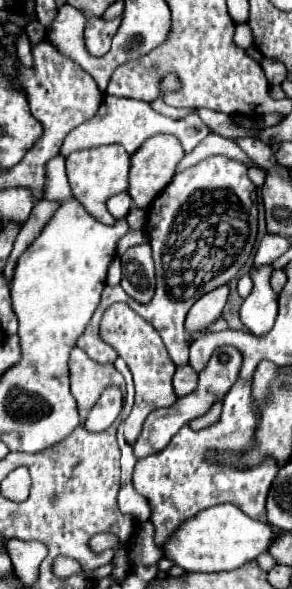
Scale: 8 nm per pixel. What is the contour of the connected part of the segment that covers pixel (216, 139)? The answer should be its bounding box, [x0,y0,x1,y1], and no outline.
[177,133,259,173]

